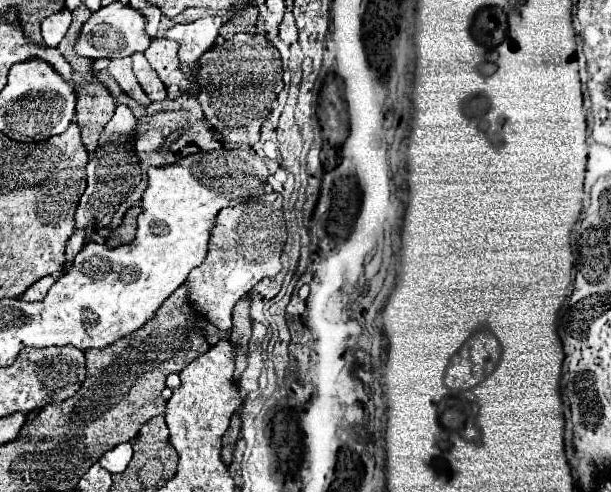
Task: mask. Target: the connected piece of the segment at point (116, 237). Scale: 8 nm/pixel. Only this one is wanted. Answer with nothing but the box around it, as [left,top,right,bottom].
[104,207,140,249]

